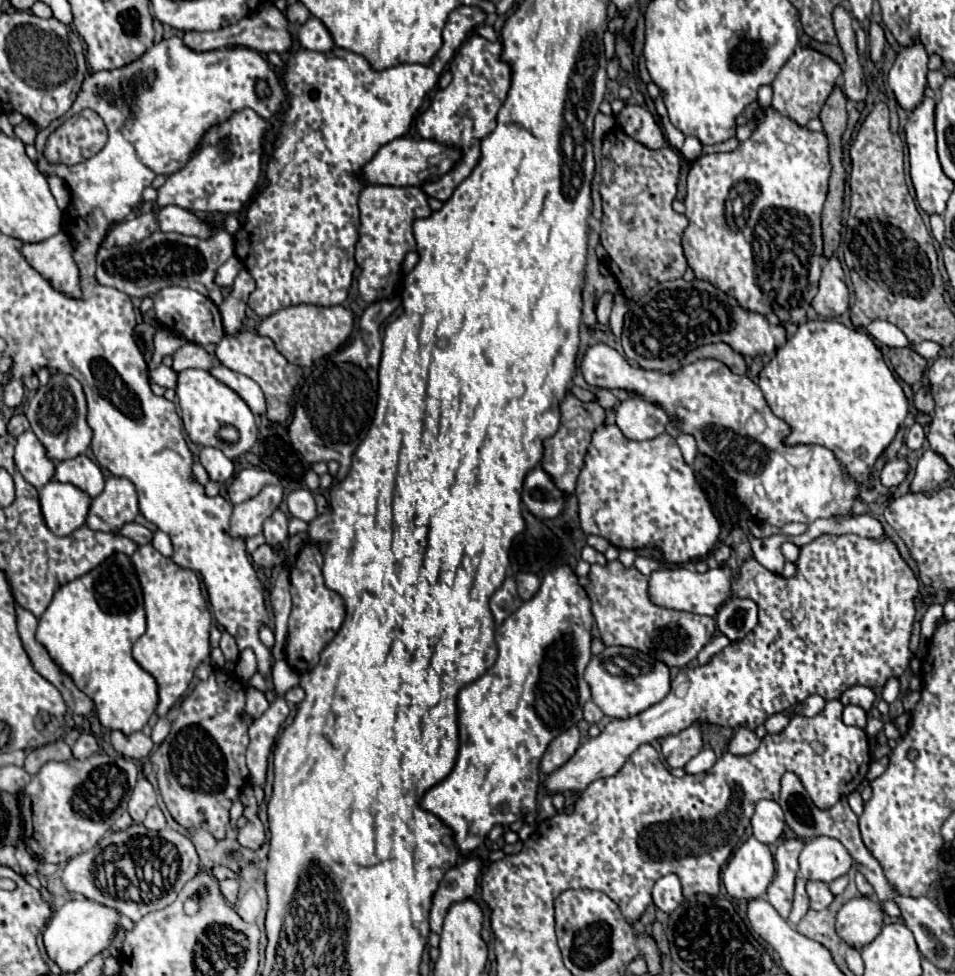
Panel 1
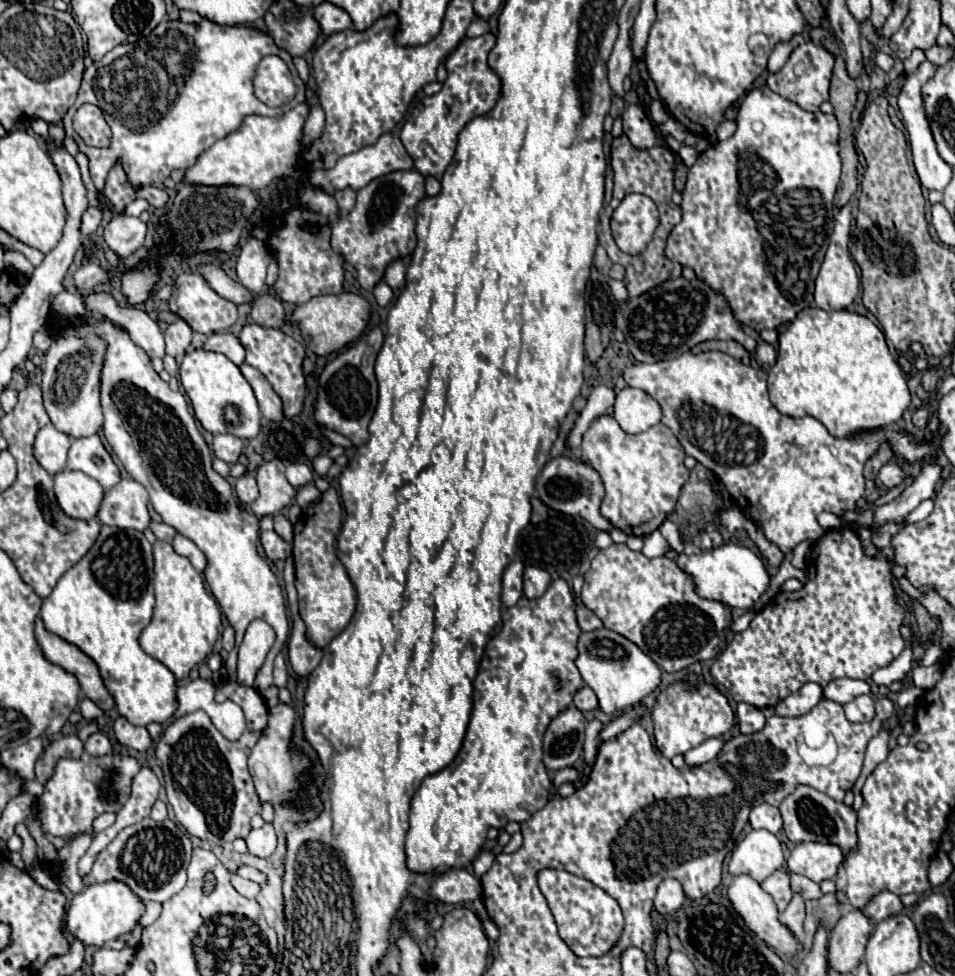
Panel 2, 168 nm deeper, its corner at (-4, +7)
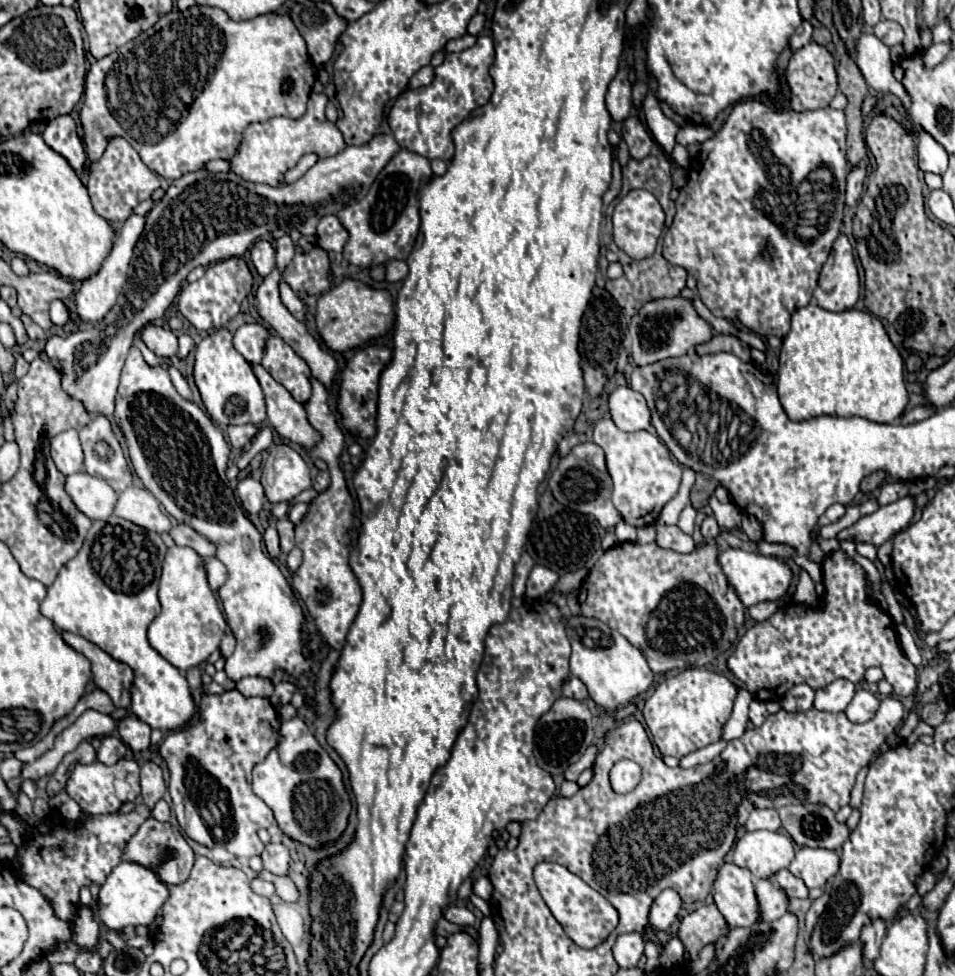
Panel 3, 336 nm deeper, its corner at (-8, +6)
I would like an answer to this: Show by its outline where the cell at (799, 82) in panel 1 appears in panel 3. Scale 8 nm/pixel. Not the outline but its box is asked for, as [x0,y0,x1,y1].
[786,43,838,111]

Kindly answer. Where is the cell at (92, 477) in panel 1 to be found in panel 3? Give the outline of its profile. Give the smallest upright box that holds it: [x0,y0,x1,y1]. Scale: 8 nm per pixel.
[80,417,132,491]

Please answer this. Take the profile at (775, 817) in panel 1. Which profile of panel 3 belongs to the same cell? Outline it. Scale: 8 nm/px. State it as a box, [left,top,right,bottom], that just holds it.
[746,809,780,831]

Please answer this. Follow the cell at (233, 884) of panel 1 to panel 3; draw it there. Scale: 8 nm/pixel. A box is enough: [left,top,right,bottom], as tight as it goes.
[250,877,274,897]

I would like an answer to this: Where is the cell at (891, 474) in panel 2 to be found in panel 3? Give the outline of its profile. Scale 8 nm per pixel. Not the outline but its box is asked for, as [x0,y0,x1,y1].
[878,481,908,505]

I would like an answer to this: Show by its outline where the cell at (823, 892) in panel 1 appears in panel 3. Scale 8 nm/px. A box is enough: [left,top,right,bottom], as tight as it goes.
[776,869,808,899]

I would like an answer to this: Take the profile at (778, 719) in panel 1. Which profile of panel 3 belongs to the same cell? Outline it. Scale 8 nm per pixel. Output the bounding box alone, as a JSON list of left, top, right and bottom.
[780,683,814,713]

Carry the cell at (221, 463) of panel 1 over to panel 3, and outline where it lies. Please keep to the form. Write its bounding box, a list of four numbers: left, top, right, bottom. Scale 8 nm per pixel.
[226,425,258,449]

